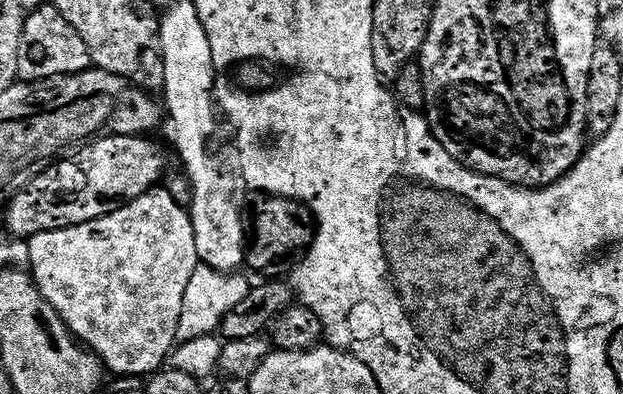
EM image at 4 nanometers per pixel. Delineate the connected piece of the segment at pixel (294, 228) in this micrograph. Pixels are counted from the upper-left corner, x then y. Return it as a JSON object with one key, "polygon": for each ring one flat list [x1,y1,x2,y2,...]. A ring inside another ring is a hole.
{"polygon":[[260,191,247,193,244,199,243,224,249,228,250,245,246,250,246,264,264,275,284,276,308,253,316,239,316,220,303,202,280,198]]}

